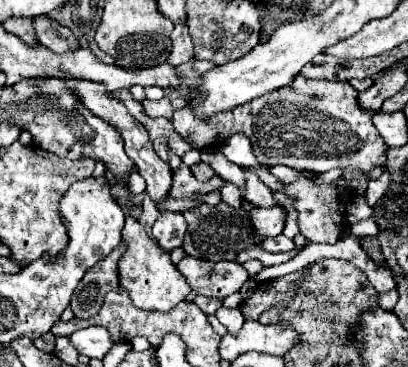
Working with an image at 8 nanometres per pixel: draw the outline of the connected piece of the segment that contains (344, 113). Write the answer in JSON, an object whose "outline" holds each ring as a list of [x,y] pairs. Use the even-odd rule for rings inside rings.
{"outline":[[[297,76],[283,90],[283,104],[245,104],[245,110],[241,112],[249,114],[233,116],[233,110],[227,110],[209,118],[207,126],[193,126],[193,108],[185,106],[175,110],[173,126],[197,148],[221,146],[229,136],[241,132],[251,140],[257,160],[267,166],[285,164],[291,168],[313,170],[317,174],[333,168],[351,168],[365,174],[375,168],[385,170],[387,144],[381,140],[373,124],[377,110],[363,108],[359,104],[359,92],[349,82],[307,80]],[[309,94],[317,96],[319,102],[307,102],[305,96]]]}

